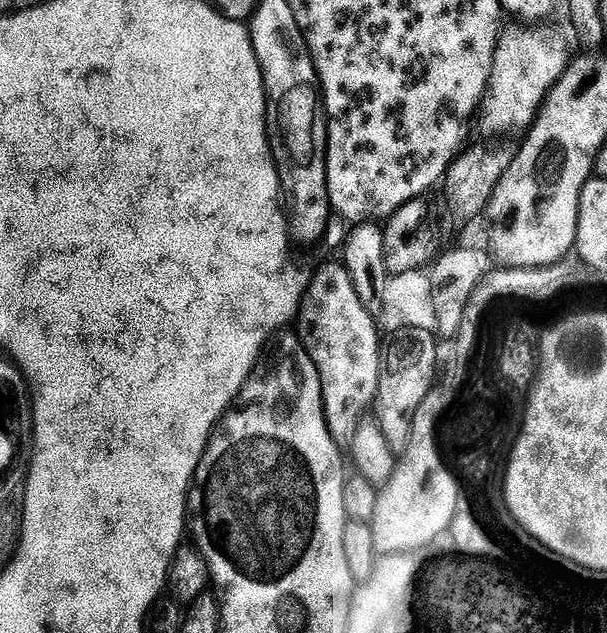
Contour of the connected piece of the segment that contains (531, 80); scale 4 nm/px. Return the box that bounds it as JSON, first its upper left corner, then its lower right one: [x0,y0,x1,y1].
[477,25,573,135]

